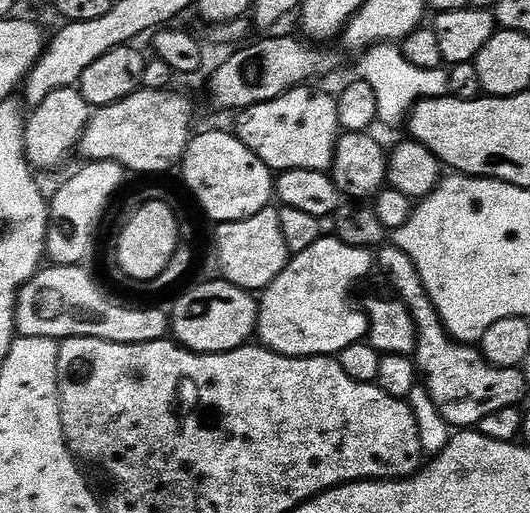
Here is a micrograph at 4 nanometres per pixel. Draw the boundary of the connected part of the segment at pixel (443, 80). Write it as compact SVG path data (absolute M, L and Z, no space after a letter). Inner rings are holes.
M377 43L368 50L361 61L360 80L371 83L377 100L377 120L383 126L397 125L406 120L406 111L412 110L419 101L431 97L443 97L449 92L449 75L444 68L426 70L407 63L400 48L393 43ZM405 109L405 113L403 110Z

